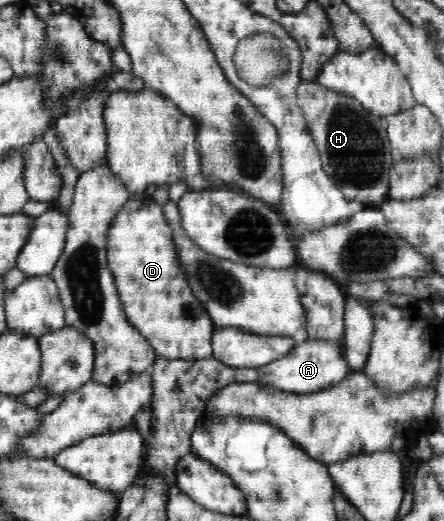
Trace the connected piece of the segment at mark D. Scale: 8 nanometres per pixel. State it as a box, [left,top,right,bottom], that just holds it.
[106,191,216,358]

